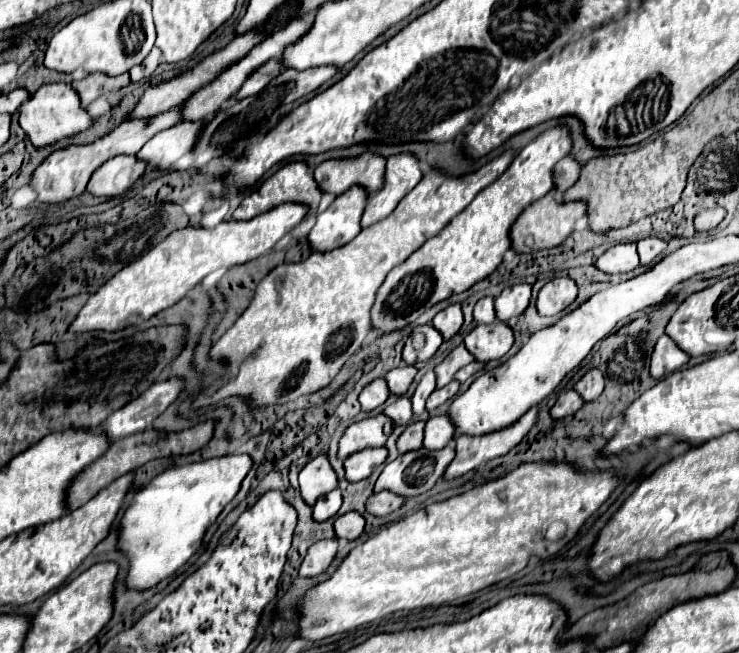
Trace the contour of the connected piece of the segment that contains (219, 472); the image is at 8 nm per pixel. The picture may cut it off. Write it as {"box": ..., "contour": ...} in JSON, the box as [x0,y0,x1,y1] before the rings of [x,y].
{"box":[119,454,253,588],"contour":[[[229,454],[175,466],[159,474],[129,504],[121,518],[119,548],[129,554],[129,588],[149,588],[159,580],[179,574],[191,554],[201,546],[207,528],[239,492],[253,460],[249,454]]]}

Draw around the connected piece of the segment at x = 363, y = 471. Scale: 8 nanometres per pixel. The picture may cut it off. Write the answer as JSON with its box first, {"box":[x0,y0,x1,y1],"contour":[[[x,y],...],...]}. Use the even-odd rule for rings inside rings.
{"box":[343,448,387,482],"contour":[[[365,448],[361,452],[355,452],[353,456],[349,456],[343,462],[345,478],[349,482],[359,482],[359,480],[367,478],[375,470],[375,466],[379,466],[385,458],[387,458],[385,448]]]}

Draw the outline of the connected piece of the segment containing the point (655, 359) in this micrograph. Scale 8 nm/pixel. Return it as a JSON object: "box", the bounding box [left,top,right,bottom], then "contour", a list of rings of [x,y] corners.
{"box":[651,336,689,378],"contour":[[[661,336],[653,348],[651,354],[651,376],[653,378],[663,378],[665,374],[671,374],[685,366],[689,362],[689,354],[683,352],[669,336]]]}

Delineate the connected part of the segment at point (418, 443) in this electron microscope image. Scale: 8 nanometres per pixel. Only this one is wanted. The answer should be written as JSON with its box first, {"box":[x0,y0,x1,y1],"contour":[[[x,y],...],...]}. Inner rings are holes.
{"box":[397,420,425,454],"contour":[[[417,420],[417,422],[413,422],[411,426],[405,428],[405,432],[397,438],[399,454],[405,454],[409,450],[417,450],[417,448],[423,446],[423,426],[425,426],[425,422]]]}

